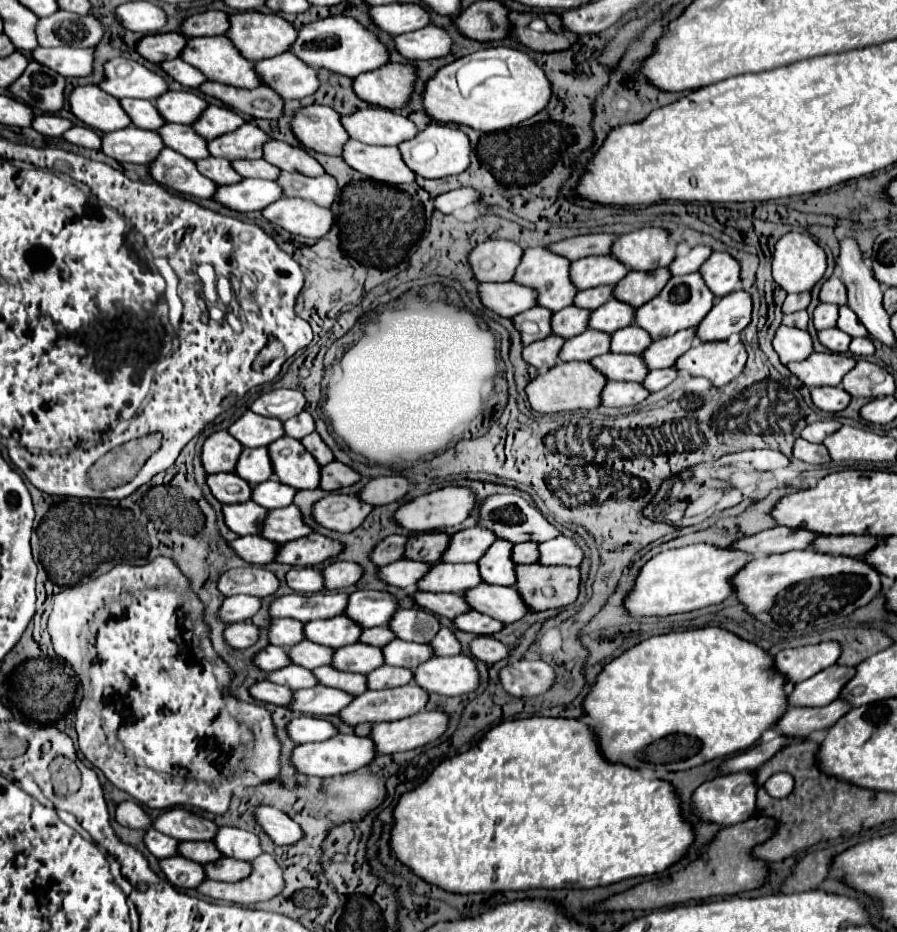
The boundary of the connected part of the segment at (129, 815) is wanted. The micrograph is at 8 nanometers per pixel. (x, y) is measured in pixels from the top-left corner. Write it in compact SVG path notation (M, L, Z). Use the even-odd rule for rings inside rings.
M122 801L116 807L116 821L130 829L148 829L152 823L152 819L134 801Z

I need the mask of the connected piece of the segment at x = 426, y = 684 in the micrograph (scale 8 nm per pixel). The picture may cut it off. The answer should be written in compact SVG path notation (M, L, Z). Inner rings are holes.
M432 657L414 669L414 681L428 693L466 695L478 687L478 671L472 657Z

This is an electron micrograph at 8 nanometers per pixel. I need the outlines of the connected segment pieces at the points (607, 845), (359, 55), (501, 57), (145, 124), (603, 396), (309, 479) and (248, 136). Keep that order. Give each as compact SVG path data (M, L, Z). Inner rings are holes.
M530 717L516 721L502 721L492 727L474 747L466 753L440 761L424 783L406 791L394 807L394 825L390 831L390 853L396 861L406 865L414 875L450 893L498 893L498 891L526 891L526 889L592 889L600 885L618 883L630 877L654 875L668 869L680 859L694 839L692 827L682 821L678 797L674 787L660 779L646 779L636 769L624 769L624 765L608 765L604 757L598 757L600 749L594 743L592 729L578 719L552 719Z
M344 15L326 17L326 19L312 21L312 23L304 23L296 27L296 31L298 31L298 37L290 45L288 51L314 69L328 69L330 73L346 75L352 79L360 73L378 69L384 63L388 63L388 51L384 49L384 45L376 41L374 33L364 29L352 17L344 17Z
M486 47L486 49L482 49L482 51L476 51L476 53L472 53L472 55L466 55L466 57L460 57L460 59L456 59L456 61L452 61L452 63L448 63L448 65L444 65L444 67L440 67L440 69L438 69L438 71L436 71L436 73L434 73L434 75L432 75L432 77L430 77L430 79L428 79L428 81L426 81L426 89L424 89L424 95L422 95L422 105L424 105L424 111L426 111L426 115L428 115L428 117L432 117L432 119L434 119L434 121L440 121L440 123L456 123L456 125L468 125L468 127L472 127L472 129L478 129L478 131L496 131L496 129L506 129L506 127L512 127L512 125L518 125L518 123L520 123L520 121L526 121L526 119L530 119L530 117L532 117L532 115L536 115L536 113L540 113L540 111L542 111L542 109L544 109L544 107L546 107L546 105L548 105L548 101L550 101L550 85L548 85L548 79L546 79L546 77L544 77L544 71L542 71L542 69L540 69L540 67L538 67L538 65L536 65L536 61L534 61L534 59L532 59L532 57L528 57L528 55L526 55L526 53L524 53L524 51L518 51L518 49L510 49L510 47L496 47L496 49L492 49L492 47ZM474 57L476 57L476 59L488 59L488 58L489 58L489 59L491 59L491 58L492 58L492 59L494 59L494 60L496 60L496 61L498 61L498 62L496 62L496 63L485 63L485 62L483 62L483 63L482 63L482 62L479 62L479 61L478 61L478 60L476 60L476 59L475 59L475 60L471 60L471 61L470 61L470 62L468 62L468 63L467 63L467 59L474 59Z
M120 99L120 105L128 113L128 117L132 119L132 125L136 125L140 129L156 131L160 125L166 123L160 117L160 113L156 113L156 107L154 107L152 101L128 101L128 99Z
M608 383L600 393L600 405L604 407L628 407L644 401L648 393L640 389L640 383Z
M284 435L268 445L268 453L272 461L272 471L280 483L290 485L298 491L318 487L320 465L312 461L312 455L296 439ZM284 449L290 449L288 455L284 455Z
M246 123L238 129L224 133L212 141L208 141L208 151L216 157L224 157L228 161L234 159L260 159L262 157L262 143L270 137L260 131L256 125Z

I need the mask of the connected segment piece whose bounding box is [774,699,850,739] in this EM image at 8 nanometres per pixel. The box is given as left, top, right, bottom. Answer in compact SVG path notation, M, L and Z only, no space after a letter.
M836 699L826 707L812 709L786 709L784 715L774 723L774 729L784 737L808 739L814 731L822 731L832 727L844 713L848 713L850 705Z

